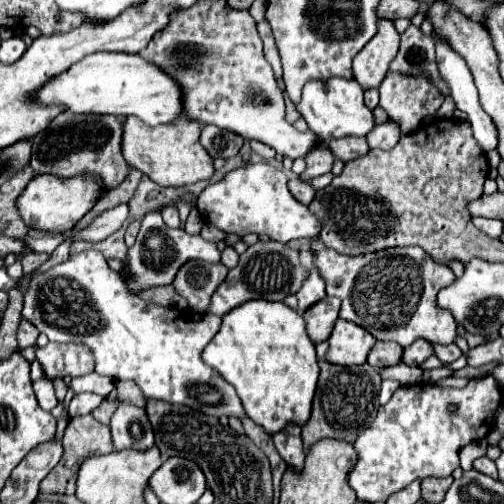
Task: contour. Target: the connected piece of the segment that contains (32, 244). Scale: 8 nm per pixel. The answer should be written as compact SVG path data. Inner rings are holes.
M66 233L66 235L44 235L44 237L40 237L40 239L32 239L32 237L26 237L26 241L28 241L28 247L30 247L30 251L36 251L36 253L52 253L66 237L70 237L72 233Z

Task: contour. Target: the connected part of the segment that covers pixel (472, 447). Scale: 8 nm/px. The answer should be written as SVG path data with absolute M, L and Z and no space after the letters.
M484 439L466 445L466 447L460 451L460 467L462 467L464 471L472 469L474 459L478 459L478 457L482 457L482 455L486 453L486 445L488 445L488 443L486 443Z

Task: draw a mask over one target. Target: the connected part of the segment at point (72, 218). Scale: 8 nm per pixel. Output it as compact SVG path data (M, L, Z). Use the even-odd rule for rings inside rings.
M34 175L26 189L18 195L16 209L30 229L46 233L66 233L92 209L100 195L100 179L92 175L80 175L70 179L60 179L56 175Z

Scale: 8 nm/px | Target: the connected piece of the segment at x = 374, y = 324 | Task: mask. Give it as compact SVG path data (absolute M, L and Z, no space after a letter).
M318 237L310 245L316 249L316 263L320 265L320 273L326 279L326 293L334 295L342 301L340 307L340 317L346 321L352 321L366 331L370 331L378 341L396 341L400 347L412 345L416 339L428 339L434 345L436 343L452 343L456 339L456 319L450 311L444 311L438 307L436 295L440 289L452 285L456 281L456 275L452 269L444 263L436 263L424 249L420 247L394 247L394 249L384 249L376 253L366 253L358 257L348 257L340 255L332 249L324 249L320 245Z

